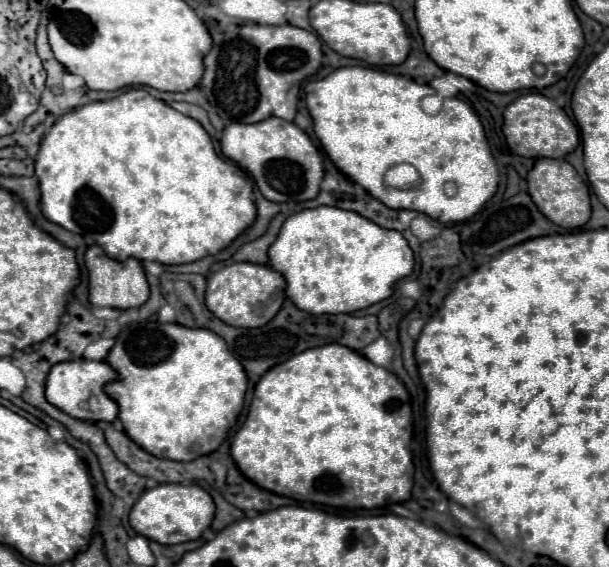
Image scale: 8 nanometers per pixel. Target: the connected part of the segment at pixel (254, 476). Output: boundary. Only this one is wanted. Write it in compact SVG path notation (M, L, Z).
M325 344L319 348L305 350L301 354L295 354L293 358L273 366L255 386L253 402L249 408L247 422L237 430L237 434L231 440L231 456L237 464L237 468L259 488L271 490L275 494L293 496L299 502L313 502L325 508L379 508L393 502L405 502L411 496L413 488L413 460L411 460L411 406L409 406L409 394L403 386L403 382L397 380L395 374L389 370L371 364L367 358L357 354L355 350L341 346L341 344Z

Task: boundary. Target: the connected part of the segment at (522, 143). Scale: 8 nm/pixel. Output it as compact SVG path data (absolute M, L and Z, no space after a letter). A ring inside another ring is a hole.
M529 92L519 96L515 102L511 102L505 108L503 114L503 134L509 144L509 148L525 158L565 158L571 154L579 144L579 132L577 126L571 122L571 118L565 114L563 108L559 108L551 98Z

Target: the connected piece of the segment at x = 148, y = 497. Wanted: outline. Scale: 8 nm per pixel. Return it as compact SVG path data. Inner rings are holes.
M159 484L145 490L135 502L129 514L129 524L133 530L159 544L181 544L197 540L205 528L211 526L215 514L215 504L211 496L197 484Z

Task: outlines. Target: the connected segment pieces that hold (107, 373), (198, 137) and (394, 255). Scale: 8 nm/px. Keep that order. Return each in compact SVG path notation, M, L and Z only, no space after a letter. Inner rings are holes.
M83 358L59 362L51 368L47 376L45 396L53 406L57 406L59 410L67 412L73 418L89 422L113 422L117 418L117 404L103 392L103 384L111 382L113 378L117 378L117 374L107 362L93 362Z
M131 88L131 90L119 94L111 100L89 102L85 106L77 106L71 112L57 118L57 122L51 126L51 130L41 140L41 148L39 148L37 158L35 158L35 176L39 178L43 216L47 220L63 226L65 230L75 232L75 234L81 234L81 236L89 234L117 262L123 262L125 258L155 260L161 264L187 264L187 262L201 260L201 258L205 258L209 254L217 254L219 250L229 246L247 226L253 224L255 212L257 212L255 204L251 200L253 182L249 180L249 174L245 170L241 170L237 164L223 160L215 154L209 134L205 132L205 128L197 120L177 112L175 108L165 104L163 100L157 100L149 92L139 90L139 88Z
M317 206L309 210L301 210L291 214L275 242L267 250L269 266L283 274L287 288L287 298L299 308L309 314L341 314L341 312L357 312L375 302L381 302L393 294L393 286L409 276L415 266L413 250L409 248L407 240L397 230L387 230L369 222L357 212L333 208L333 206Z

